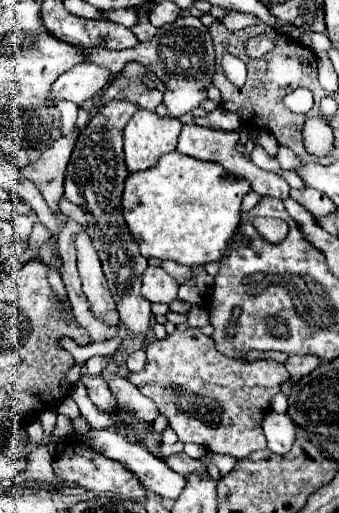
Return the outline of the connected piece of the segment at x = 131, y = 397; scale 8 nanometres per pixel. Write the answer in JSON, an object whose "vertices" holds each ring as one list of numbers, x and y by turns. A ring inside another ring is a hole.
{"vertices":[[125,377,109,379,107,383,117,401,117,407,123,407,125,411,133,413,137,419,143,419,147,423,153,423,153,419,159,415,155,403,151,403,151,399,141,395,129,379,125,379]]}

